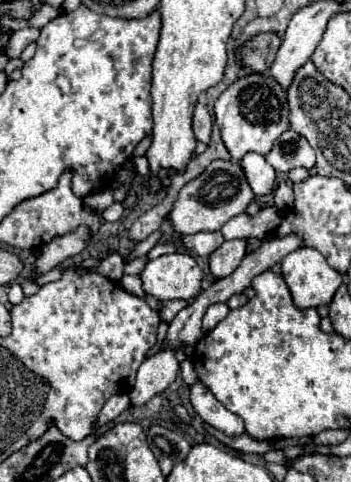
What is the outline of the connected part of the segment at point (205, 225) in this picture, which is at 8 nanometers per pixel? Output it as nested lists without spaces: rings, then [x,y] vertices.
[[[213,161],[197,179],[189,181],[175,201],[173,211],[169,213],[169,219],[181,235],[193,235],[201,231],[219,231],[223,223],[233,219],[235,215],[245,213],[245,209],[255,199],[255,193],[249,189],[249,183],[245,181],[245,173],[239,163],[235,161]]]

